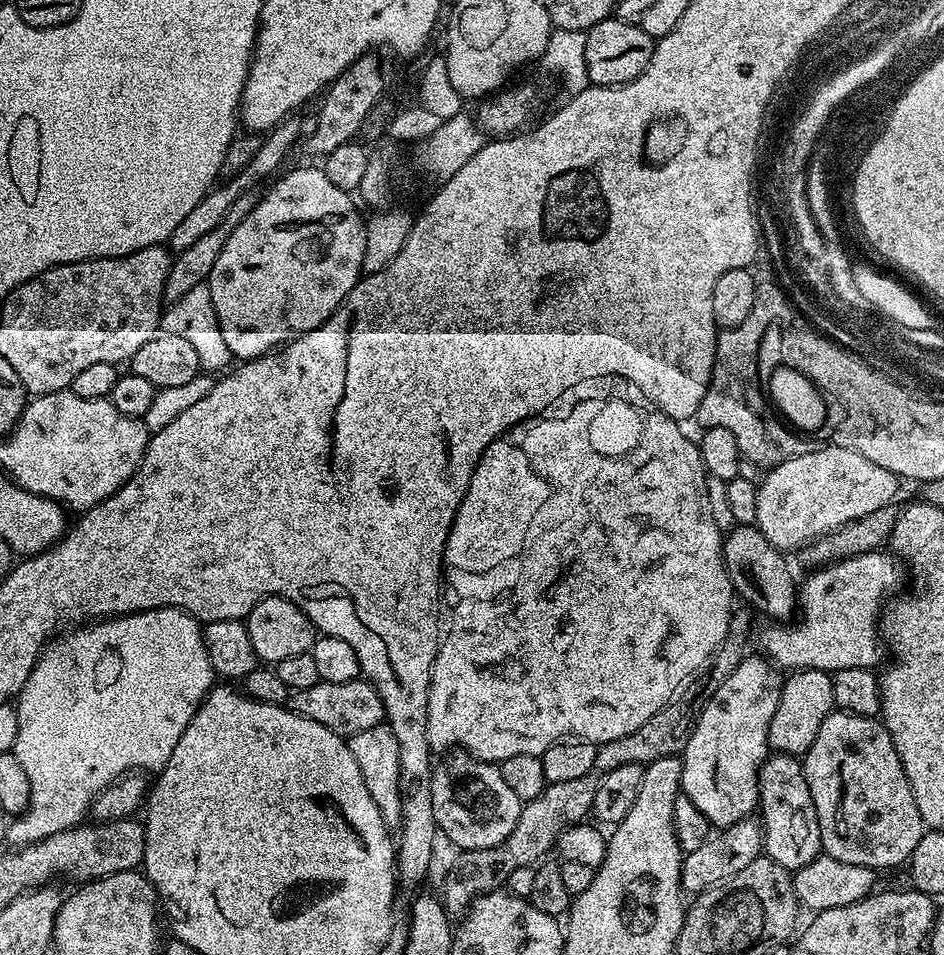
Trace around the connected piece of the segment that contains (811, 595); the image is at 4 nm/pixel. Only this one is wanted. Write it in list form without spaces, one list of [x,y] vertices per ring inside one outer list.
[[[888,550],[858,554],[815,569],[805,578],[804,584],[802,580],[799,585],[798,619],[787,626],[768,626],[772,628],[766,629],[761,634],[759,651],[780,670],[817,668],[834,674],[838,670],[850,670],[851,668],[875,669],[876,663],[880,660],[880,652],[876,649],[878,621],[889,599],[888,592],[896,594],[901,591],[900,583],[904,580],[904,572],[906,576],[905,565]]]

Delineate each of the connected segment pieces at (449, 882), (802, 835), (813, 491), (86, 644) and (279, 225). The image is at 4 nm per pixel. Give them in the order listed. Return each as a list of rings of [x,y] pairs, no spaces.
[[[733,611],[732,618],[728,621],[728,637],[716,647],[710,659],[700,667],[699,672],[688,681],[686,687],[671,704],[658,710],[658,714],[654,714],[654,718],[650,718],[650,722],[643,724],[637,732],[622,734],[622,738],[614,738],[597,747],[592,767],[592,772],[595,774],[573,778],[571,782],[548,784],[544,792],[538,794],[538,798],[527,801],[521,807],[518,822],[514,822],[514,830],[510,830],[510,838],[506,838],[506,842],[490,846],[486,850],[459,853],[460,857],[453,862],[452,869],[444,880],[442,903],[449,917],[463,917],[476,897],[503,889],[508,876],[518,866],[539,865],[547,857],[544,855],[555,849],[556,839],[569,826],[581,823],[591,813],[594,790],[598,786],[600,777],[605,776],[610,770],[618,770],[618,766],[627,764],[646,766],[658,758],[680,756],[683,753],[686,742],[690,742],[692,726],[700,717],[700,711],[718,690],[718,686],[722,686],[722,682],[726,682],[726,678],[730,678],[730,674],[734,674],[734,670],[738,670],[738,666],[744,661],[746,655],[744,647],[748,644],[748,631],[752,628],[753,616],[751,611],[748,612]]]
[[[783,754],[769,755],[760,767],[760,802],[758,816],[762,821],[762,835],[764,838],[763,855],[768,856],[778,866],[789,870],[795,870],[814,862],[821,855],[820,827],[818,826],[818,814],[814,810],[814,798],[810,798],[810,786],[806,786],[806,774],[804,765],[795,756]]]
[[[813,447],[810,454],[769,468],[763,473],[764,481],[759,481],[755,525],[766,542],[785,554],[795,553],[811,540],[858,518],[866,518],[866,514],[874,514],[874,510],[889,507],[896,491],[902,487],[894,473],[882,470],[882,466],[870,462],[870,458],[862,458],[862,454],[854,454],[854,450],[827,447]]]
[[[151,608],[145,612],[133,612],[131,616],[114,616],[101,619],[99,622],[88,622],[68,631],[72,630],[73,632],[68,632],[65,636],[57,635],[45,647],[38,662],[32,667],[30,678],[26,678],[26,686],[22,686],[20,695],[14,700],[18,718],[18,738],[11,752],[16,755],[18,762],[22,762],[22,770],[26,770],[26,778],[30,778],[30,802],[27,812],[19,813],[13,819],[16,821],[8,828],[8,840],[12,843],[9,845],[12,846],[33,844],[50,838],[50,834],[58,834],[67,828],[77,827],[89,815],[92,803],[98,798],[98,794],[102,794],[102,790],[106,790],[106,786],[110,786],[120,777],[135,773],[137,770],[155,773],[163,768],[170,754],[174,754],[174,746],[178,746],[178,738],[182,738],[186,726],[190,726],[190,718],[194,718],[204,697],[214,687],[214,673],[204,645],[204,630],[201,621],[191,616],[189,612],[183,612],[180,608]]]
[[[323,167],[287,172],[275,181],[277,184],[265,196],[257,199],[254,210],[250,210],[230,238],[226,238],[226,246],[222,246],[218,262],[214,262],[214,270],[210,270],[206,281],[222,338],[240,362],[256,360],[296,339],[301,332],[322,326],[322,322],[331,318],[344,303],[364,272],[366,220],[360,217],[353,197],[338,190],[338,186],[326,178]]]

